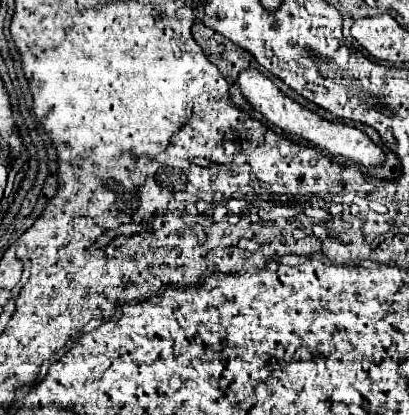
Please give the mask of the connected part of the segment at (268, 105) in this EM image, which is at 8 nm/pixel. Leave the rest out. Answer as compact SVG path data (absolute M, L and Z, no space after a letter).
M247 69L239 73L239 87L243 91L243 95L247 97L247 101L267 117L267 121L275 127L279 127L281 131L289 133L289 135L301 135L303 139L307 139L311 145L331 153L331 155L341 155L345 159L351 159L359 165L371 167L371 165L381 165L383 163L383 149L377 147L363 131L343 125L343 123L329 123L323 121L321 117L317 117L315 113L311 113L309 109L297 105L293 99L285 97L265 75L261 75L255 69Z

